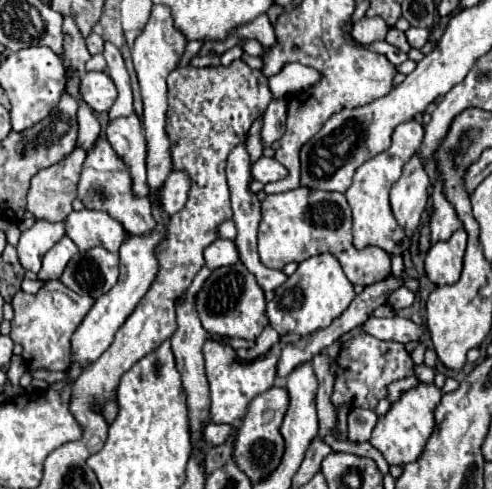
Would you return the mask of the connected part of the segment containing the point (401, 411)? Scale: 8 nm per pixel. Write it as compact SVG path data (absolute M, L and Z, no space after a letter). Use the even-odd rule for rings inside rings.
M418 383L416 387L404 391L400 399L390 405L386 415L378 417L378 423L370 437L370 445L376 447L390 465L406 465L418 459L418 455L426 445L426 439L434 429L432 411L438 405L440 397L442 397L442 391L434 383Z

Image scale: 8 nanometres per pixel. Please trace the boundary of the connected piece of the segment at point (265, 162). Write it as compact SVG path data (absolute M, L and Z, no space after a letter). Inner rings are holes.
M260 157L254 165L252 165L252 177L260 183L270 183L270 181L278 181L282 177L286 177L286 169L270 157Z

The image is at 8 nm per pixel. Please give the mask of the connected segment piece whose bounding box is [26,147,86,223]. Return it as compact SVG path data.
M76 147L72 155L58 161L54 167L38 171L38 175L34 175L30 191L28 191L26 211L30 211L36 219L42 219L42 221L50 221L50 223L64 221L66 215L72 211L72 201L76 199L76 187L78 187L84 159L86 159L86 151Z

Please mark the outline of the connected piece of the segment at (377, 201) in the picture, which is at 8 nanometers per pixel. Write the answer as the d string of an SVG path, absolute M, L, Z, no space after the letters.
M416 119L400 123L392 133L392 145L356 169L352 185L344 195L352 209L352 233L354 233L354 245L358 249L366 245L378 245L386 253L404 253L406 249L410 249L412 241L402 235L396 219L392 217L388 193L392 183L400 177L404 163L408 163L410 157L416 153L422 141L422 135L424 135L424 129Z

